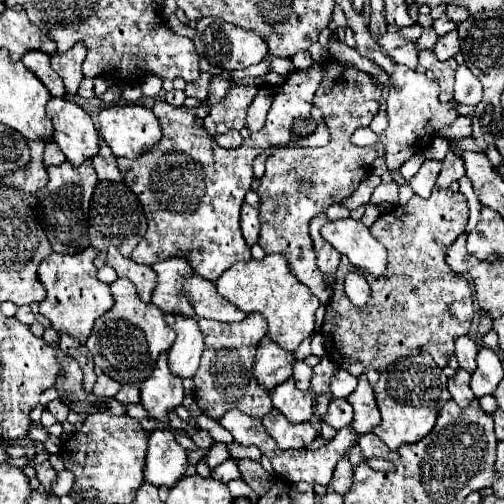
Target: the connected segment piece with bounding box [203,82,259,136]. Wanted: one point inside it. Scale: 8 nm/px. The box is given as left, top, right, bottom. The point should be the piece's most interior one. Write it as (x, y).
(229, 114)

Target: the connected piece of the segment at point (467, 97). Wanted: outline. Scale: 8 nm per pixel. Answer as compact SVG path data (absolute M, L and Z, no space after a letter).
M459 66L455 72L455 102L459 104L479 104L483 96L481 82L467 66Z

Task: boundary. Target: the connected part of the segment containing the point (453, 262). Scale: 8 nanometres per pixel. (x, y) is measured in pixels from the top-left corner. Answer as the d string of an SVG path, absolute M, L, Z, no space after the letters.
M461 234L453 246L449 246L447 250L447 264L451 266L453 272L457 274L467 274L479 260L473 258L469 252L467 252L467 238L465 234Z

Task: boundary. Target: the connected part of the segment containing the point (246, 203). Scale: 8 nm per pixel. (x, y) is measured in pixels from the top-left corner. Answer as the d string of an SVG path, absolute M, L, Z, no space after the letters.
M247 192L241 208L241 230L243 238L249 246L257 244L259 240L259 196L257 192Z

